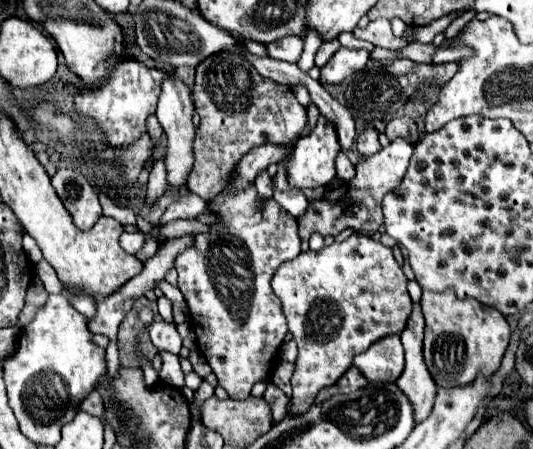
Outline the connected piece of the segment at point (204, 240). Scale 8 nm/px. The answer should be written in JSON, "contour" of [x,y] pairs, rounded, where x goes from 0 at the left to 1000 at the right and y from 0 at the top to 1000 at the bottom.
{"contour":[[[433,383],[418,428],[411,428],[403,445],[392,445],[392,468],[411,481],[415,494],[400,499],[392,517],[366,521],[362,548],[332,570],[328,597],[336,606],[336,646],[347,659],[358,731],[370,748],[377,788],[411,842],[411,860],[418,860],[437,891],[456,891],[471,878],[478,851],[505,837],[512,802],[531,766],[531,748],[538,744],[538,713],[527,695],[527,673],[512,655],[505,628],[531,584],[561,570],[565,535],[557,526],[557,490],[512,441],[486,441],[475,410],[471,419],[441,419],[441,383]]]}

